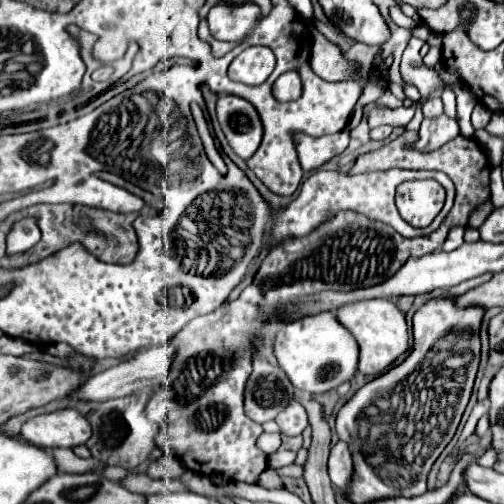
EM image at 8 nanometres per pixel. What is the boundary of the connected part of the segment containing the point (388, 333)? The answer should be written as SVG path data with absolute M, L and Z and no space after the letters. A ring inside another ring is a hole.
M360 300L348 306L340 306L336 318L346 328L350 328L360 346L358 370L364 376L382 376L390 364L394 364L404 352L410 350L410 332L406 318L392 300Z

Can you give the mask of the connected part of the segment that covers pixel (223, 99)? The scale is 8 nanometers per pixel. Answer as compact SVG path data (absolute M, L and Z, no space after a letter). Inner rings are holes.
M226 94L218 98L216 112L232 150L240 158L248 160L260 146L264 134L264 126L260 124L256 108L240 96Z

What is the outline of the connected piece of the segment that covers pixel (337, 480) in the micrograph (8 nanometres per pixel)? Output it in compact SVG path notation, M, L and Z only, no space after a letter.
M338 442L336 446L332 446L330 460L328 460L328 474L334 486L342 490L348 488L354 474L354 466L352 466L352 454L346 442Z

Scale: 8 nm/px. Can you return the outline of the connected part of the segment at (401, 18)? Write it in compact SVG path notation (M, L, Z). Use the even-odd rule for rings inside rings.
M394 6L394 8L390 8L390 16L392 16L392 20L398 24L398 26L402 26L402 28L408 28L408 30L414 30L414 28L418 28L418 24L416 24L416 20L414 18L408 18L398 6Z

